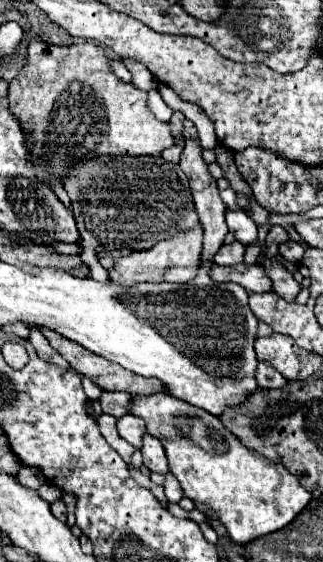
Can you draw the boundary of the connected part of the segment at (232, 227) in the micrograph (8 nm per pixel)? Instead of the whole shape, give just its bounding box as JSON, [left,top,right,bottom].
[227,211,257,245]

